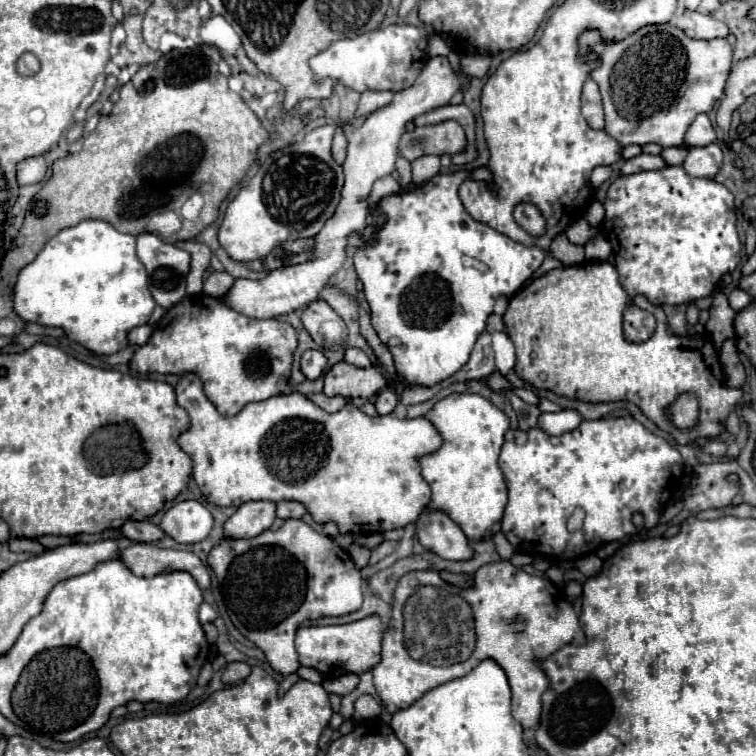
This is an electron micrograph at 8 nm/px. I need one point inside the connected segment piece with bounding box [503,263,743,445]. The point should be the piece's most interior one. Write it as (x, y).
(566, 325)

